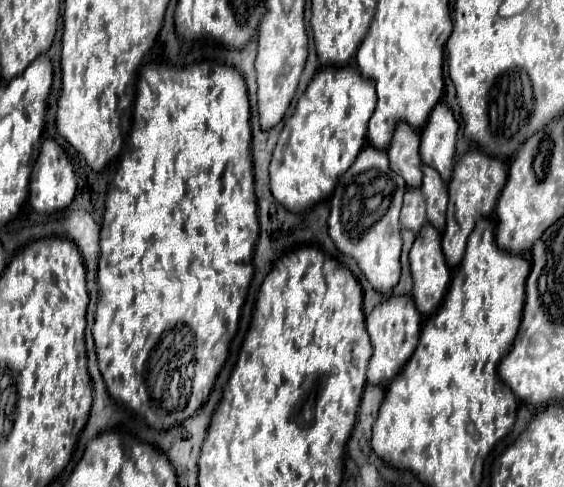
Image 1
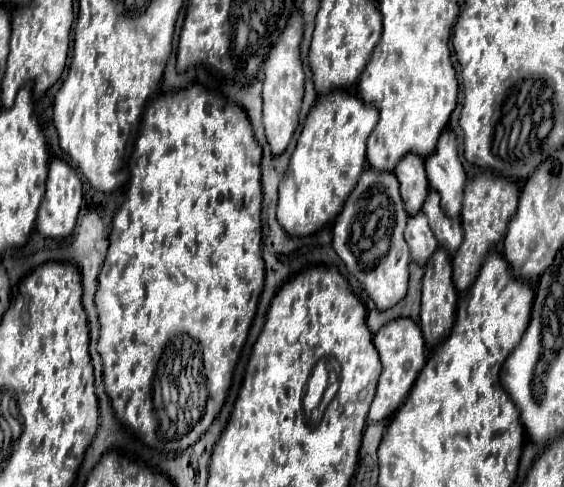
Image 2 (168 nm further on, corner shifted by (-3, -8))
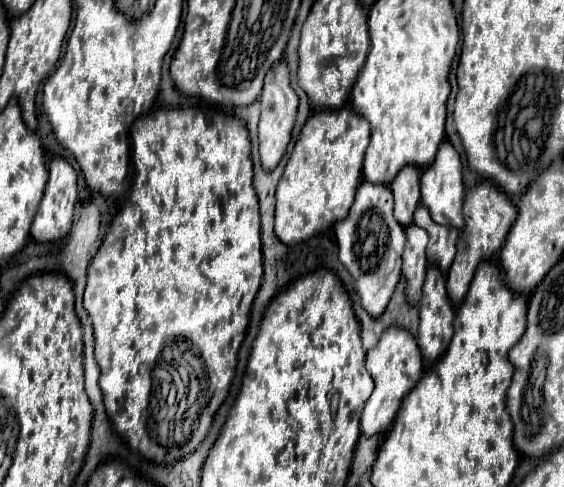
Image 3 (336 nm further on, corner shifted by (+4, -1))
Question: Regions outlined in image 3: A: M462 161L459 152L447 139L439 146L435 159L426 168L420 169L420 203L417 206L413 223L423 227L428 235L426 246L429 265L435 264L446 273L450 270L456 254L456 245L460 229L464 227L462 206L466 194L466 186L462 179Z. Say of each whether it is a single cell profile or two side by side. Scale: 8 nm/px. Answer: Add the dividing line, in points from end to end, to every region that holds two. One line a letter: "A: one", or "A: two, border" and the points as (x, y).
A: two, border (420, 203), (428, 209), (430, 216), (437, 223), (445, 226), (454, 226), (459, 229)

